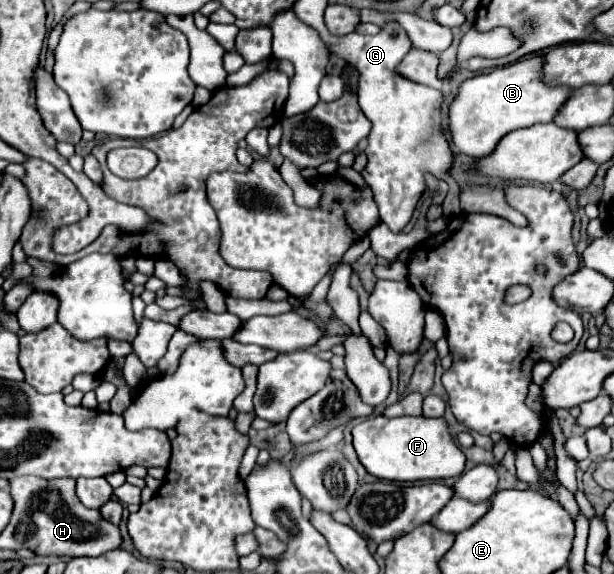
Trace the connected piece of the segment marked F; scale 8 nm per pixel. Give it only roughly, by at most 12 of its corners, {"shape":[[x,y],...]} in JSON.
{"shape":[[367,417],[353,427],[379,479],[463,473],[445,419]]}

